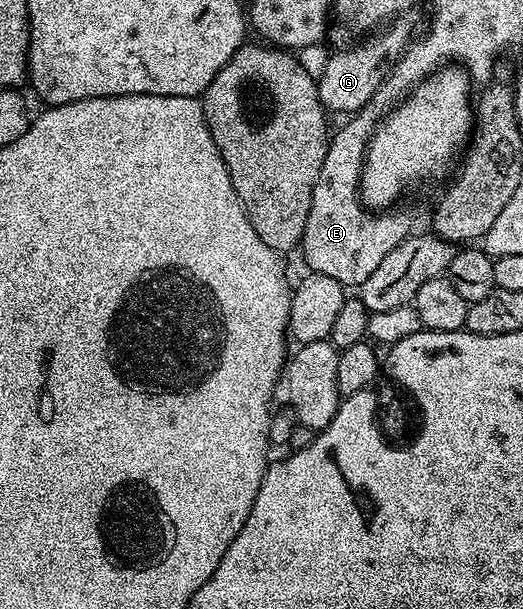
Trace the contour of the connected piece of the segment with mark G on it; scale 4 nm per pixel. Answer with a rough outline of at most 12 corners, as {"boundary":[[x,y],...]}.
{"boundary":[[397,19],[334,52],[316,80],[330,114],[362,109],[404,55]]}

